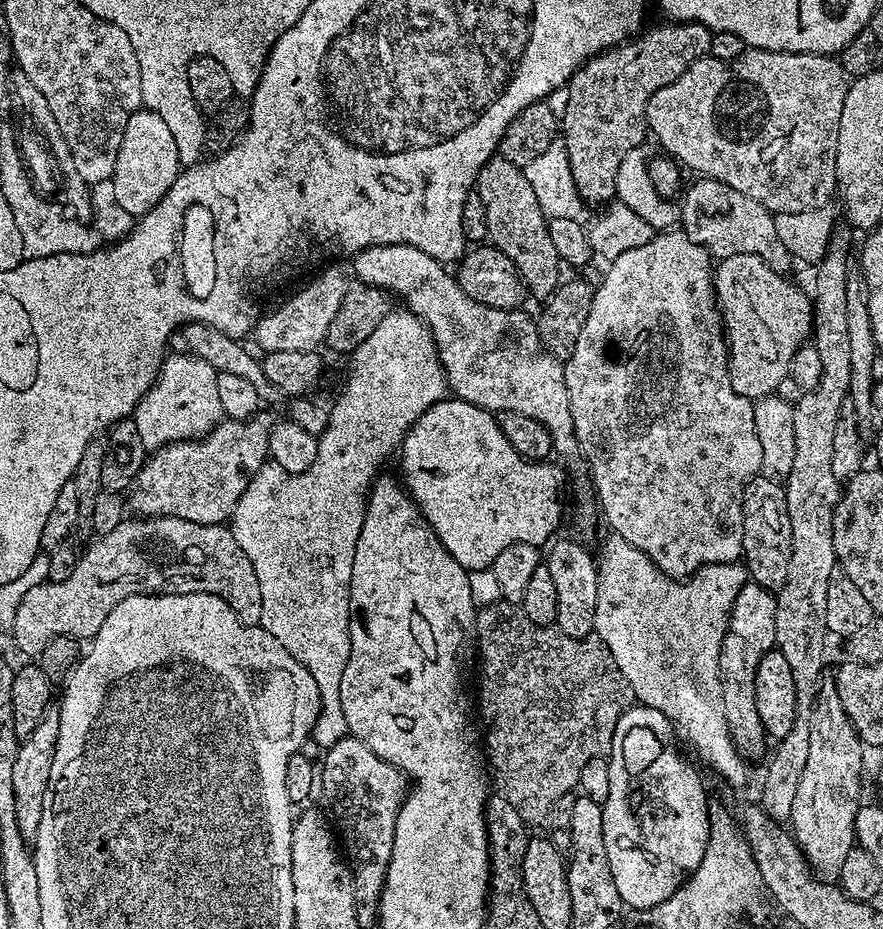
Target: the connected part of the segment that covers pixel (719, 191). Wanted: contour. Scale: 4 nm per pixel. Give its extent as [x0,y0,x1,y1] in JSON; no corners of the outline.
[678,178,794,273]

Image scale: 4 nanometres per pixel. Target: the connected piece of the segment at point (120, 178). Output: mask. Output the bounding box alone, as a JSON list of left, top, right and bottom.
[112,110,182,218]

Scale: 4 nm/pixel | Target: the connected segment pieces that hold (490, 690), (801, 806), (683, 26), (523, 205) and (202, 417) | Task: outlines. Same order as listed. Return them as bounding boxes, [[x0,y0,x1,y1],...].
[[474,602,634,826],[789,700,865,874],[562,22,713,206],[474,156,562,297],[134,353,223,451]]

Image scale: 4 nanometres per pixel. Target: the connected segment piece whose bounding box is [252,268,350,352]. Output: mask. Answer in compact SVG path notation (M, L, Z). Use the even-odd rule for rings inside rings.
M328 268L320 272L305 288L300 288L288 301L282 303L276 310L261 315L253 337L261 347L261 351L277 352L278 350L313 351L325 341L329 326L333 324L338 310L342 306L342 298L346 298L346 290L350 283L336 268Z

